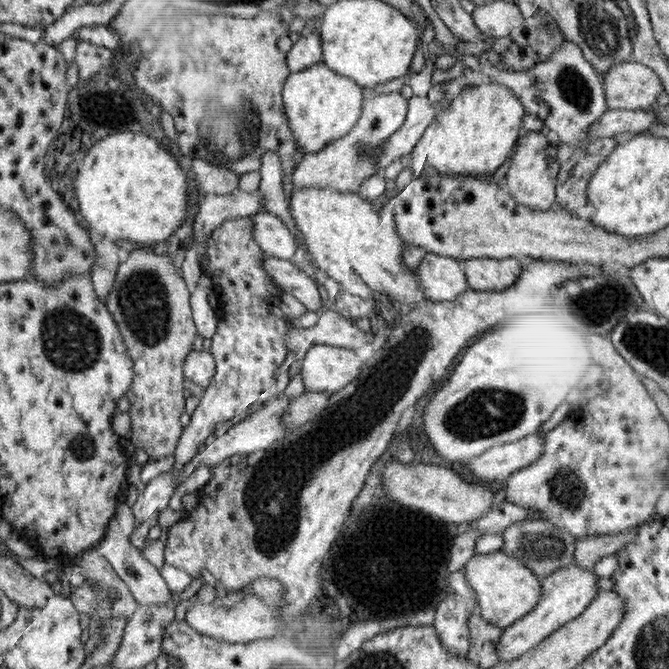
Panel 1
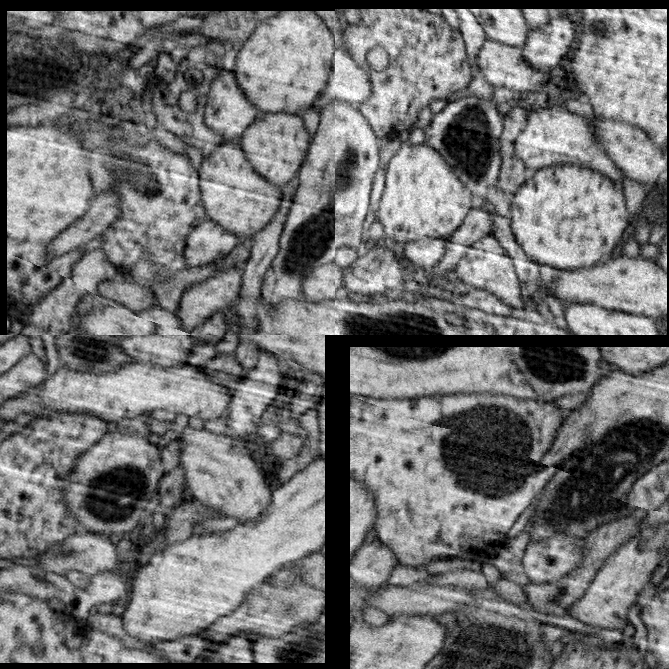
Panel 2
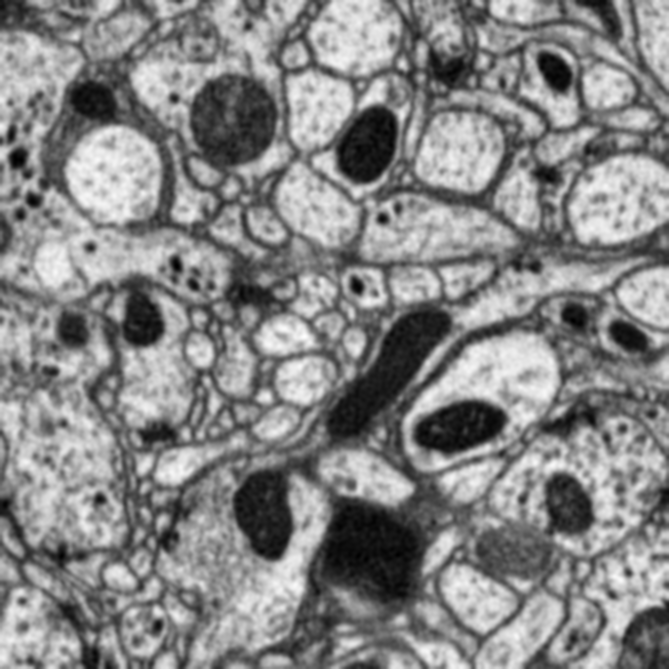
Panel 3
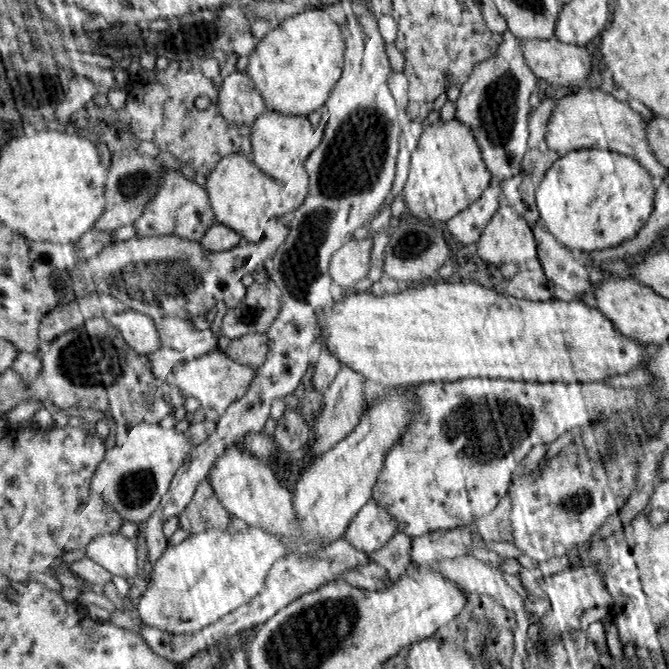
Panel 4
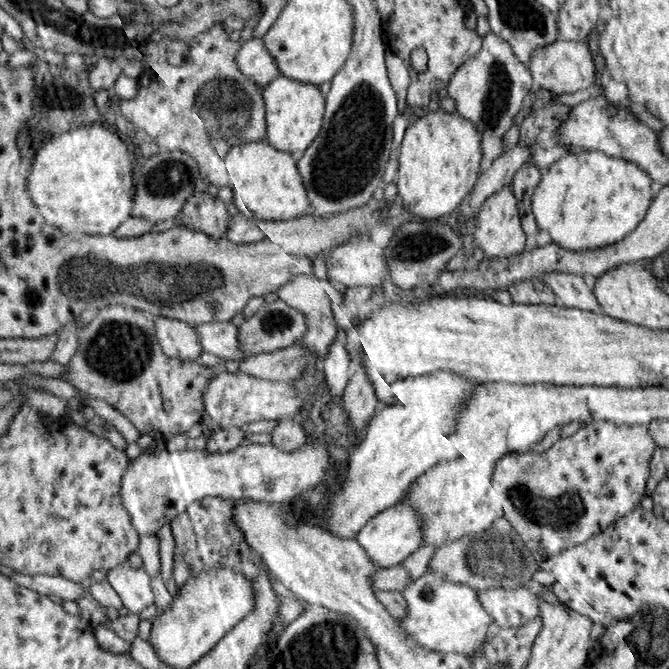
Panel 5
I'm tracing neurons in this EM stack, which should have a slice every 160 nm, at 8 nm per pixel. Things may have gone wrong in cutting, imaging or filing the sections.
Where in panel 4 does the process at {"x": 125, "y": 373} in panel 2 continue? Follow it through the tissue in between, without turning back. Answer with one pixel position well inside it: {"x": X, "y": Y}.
{"x": 217, "y": 380}

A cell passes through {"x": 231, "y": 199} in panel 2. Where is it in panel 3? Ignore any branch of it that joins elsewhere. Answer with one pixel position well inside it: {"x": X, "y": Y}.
{"x": 323, "y": 214}

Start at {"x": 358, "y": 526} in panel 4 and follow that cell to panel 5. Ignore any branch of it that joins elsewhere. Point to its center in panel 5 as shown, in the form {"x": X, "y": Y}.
{"x": 390, "y": 538}

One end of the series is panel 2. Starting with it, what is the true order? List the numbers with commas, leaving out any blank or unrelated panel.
2, 4, 5, 3, 1

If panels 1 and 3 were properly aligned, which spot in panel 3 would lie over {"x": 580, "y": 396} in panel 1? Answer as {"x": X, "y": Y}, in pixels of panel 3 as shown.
{"x": 574, "y": 404}

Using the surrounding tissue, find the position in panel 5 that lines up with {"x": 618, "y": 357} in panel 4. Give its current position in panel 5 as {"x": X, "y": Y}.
{"x": 604, "y": 359}

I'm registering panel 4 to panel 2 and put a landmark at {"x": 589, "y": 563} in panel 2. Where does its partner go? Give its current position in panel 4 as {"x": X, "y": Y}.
{"x": 572, "y": 535}

